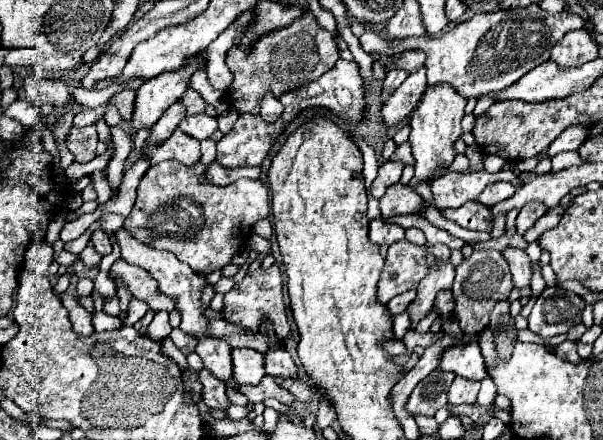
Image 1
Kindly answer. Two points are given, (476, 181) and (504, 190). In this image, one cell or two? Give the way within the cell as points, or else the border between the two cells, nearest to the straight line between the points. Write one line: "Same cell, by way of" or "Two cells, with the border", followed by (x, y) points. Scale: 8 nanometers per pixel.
Two cells, with the border (478, 201), (479, 195), (484, 191), (484, 188), (486, 186), (494, 184), (494, 182), (504, 181), (512, 183)

